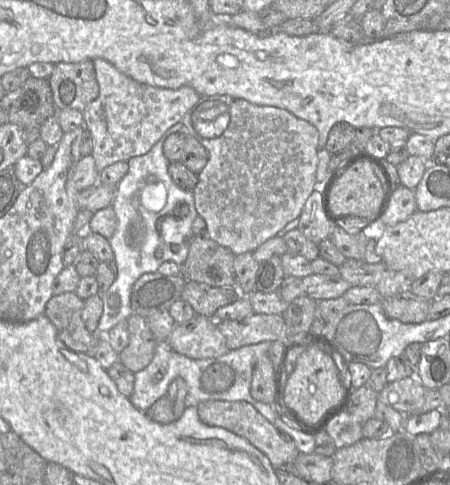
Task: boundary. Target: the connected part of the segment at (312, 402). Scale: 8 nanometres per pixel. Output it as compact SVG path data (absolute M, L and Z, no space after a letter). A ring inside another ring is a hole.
M311 347L299 354L287 380L283 396L288 409L308 426L316 426L330 410L342 401L342 388L338 382L332 358L318 347Z

